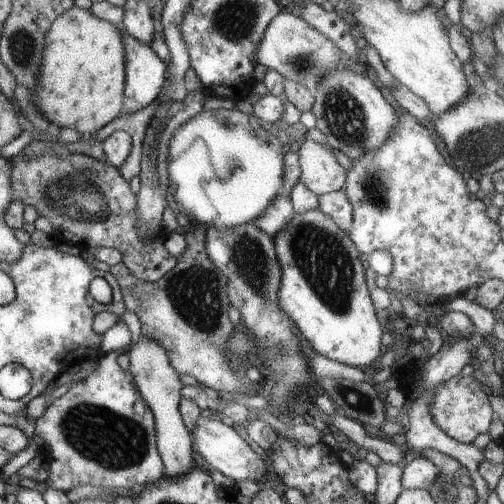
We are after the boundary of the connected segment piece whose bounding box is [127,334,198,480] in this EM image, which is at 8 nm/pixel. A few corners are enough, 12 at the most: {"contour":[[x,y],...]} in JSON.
{"contour":[[144,334],[127,355],[154,414],[163,478],[197,467],[179,411],[180,375]]}

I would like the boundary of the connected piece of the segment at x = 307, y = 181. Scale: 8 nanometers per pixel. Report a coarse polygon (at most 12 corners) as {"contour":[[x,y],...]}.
{"contour":[[306,138],[301,182],[322,196],[343,189],[346,170],[328,144]]}

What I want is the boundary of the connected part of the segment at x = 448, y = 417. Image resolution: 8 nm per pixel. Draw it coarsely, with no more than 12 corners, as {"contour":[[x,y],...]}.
{"contour":[[477,375],[436,386],[430,412],[460,444],[497,430]]}

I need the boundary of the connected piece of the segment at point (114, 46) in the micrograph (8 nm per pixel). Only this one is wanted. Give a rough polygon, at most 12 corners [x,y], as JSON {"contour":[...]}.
{"contour":[[76,5],[46,35],[35,104],[95,135],[124,108],[120,28]]}

